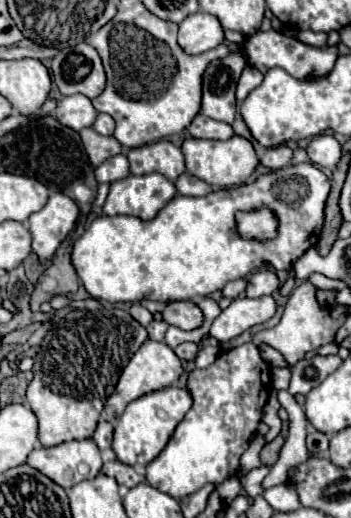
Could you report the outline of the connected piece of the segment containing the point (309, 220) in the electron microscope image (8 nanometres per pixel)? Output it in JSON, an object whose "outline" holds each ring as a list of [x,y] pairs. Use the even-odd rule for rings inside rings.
{"outline":[[[304,162],[304,164],[290,164],[290,166],[284,166],[282,170],[272,170],[272,172],[268,172],[268,174],[262,174],[262,176],[258,176],[254,182],[250,182],[250,184],[240,184],[240,186],[236,186],[236,188],[226,188],[226,190],[212,190],[210,194],[206,194],[206,196],[200,196],[200,198],[192,198],[192,196],[182,196],[182,194],[176,194],[152,220],[140,220],[140,218],[136,218],[136,216],[100,216],[100,218],[96,218],[88,228],[86,228],[86,232],[74,242],[74,250],[72,250],[72,264],[74,264],[74,268],[76,268],[76,272],[78,272],[78,278],[80,278],[80,282],[84,284],[84,288],[90,292],[90,296],[92,298],[98,298],[98,300],[106,300],[106,302],[110,302],[110,304],[116,304],[116,302],[138,302],[138,300],[158,300],[158,302],[170,302],[170,300],[192,300],[192,298],[196,298],[196,296],[208,296],[208,294],[212,294],[212,292],[216,292],[216,290],[222,290],[222,286],[226,284],[226,282],[230,282],[230,280],[238,280],[238,278],[246,278],[246,276],[250,276],[252,272],[258,272],[260,268],[264,268],[264,264],[268,266],[268,268],[274,268],[274,270],[290,270],[292,268],[292,264],[308,250],[308,248],[312,248],[312,246],[316,246],[316,242],[318,242],[318,238],[320,238],[320,230],[322,230],[322,222],[324,222],[324,202],[326,202],[326,198],[328,198],[328,192],[330,192],[330,180],[326,178],[326,174],[320,170],[320,168],[316,168],[316,166],[312,166],[312,164],[308,164],[308,162]],[[262,206],[266,206],[270,212],[274,212],[274,216],[276,216],[276,220],[278,220],[278,230],[276,230],[276,238],[270,238],[270,240],[256,240],[256,238],[242,238],[240,234],[238,234],[238,230],[236,230],[236,212],[240,210],[240,208],[250,208],[250,212],[252,210],[258,210],[258,208],[262,208]]]}

